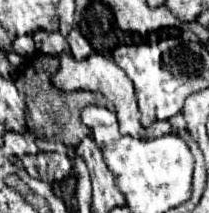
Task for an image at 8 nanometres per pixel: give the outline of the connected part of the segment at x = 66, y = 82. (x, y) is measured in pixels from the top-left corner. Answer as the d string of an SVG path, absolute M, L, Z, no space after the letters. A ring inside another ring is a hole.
M62 53L60 57L60 67L58 71L52 75L52 83L60 89L60 91L76 91L76 89L86 89L86 91L100 91L116 109L118 113L118 123L120 123L120 133L124 135L132 135L138 139L150 139L150 137L160 137L164 133L146 133L148 129L144 129L140 125L140 111L136 105L136 97L134 97L134 87L132 81L128 81L128 75L114 63L112 57L104 57L100 53L92 53L82 61L76 61L72 55Z

